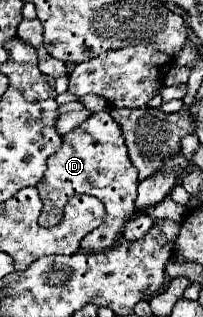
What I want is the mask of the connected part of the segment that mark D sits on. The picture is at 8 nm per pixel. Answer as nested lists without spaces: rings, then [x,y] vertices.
[[[107,111],[93,113],[85,123],[81,123],[71,133],[63,135],[63,145],[57,153],[47,159],[47,171],[39,181],[39,197],[43,201],[43,215],[39,215],[41,227],[55,227],[61,223],[63,207],[75,193],[85,193],[101,199],[107,209],[107,219],[83,239],[83,251],[105,251],[115,247],[125,223],[135,215],[137,197],[137,169],[131,165],[121,127]]]

